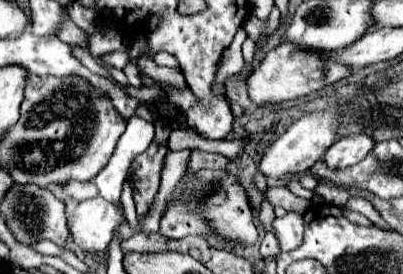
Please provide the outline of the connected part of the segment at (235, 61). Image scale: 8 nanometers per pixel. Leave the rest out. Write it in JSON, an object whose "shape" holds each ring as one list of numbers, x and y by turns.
{"shape":[[239,28,239,32,235,34,235,42,225,50,225,64,221,66,221,72,217,74,217,86,223,86,227,78,231,78,235,72,241,72,245,68,243,56,241,56,241,44,245,42,247,32,243,28]]}

